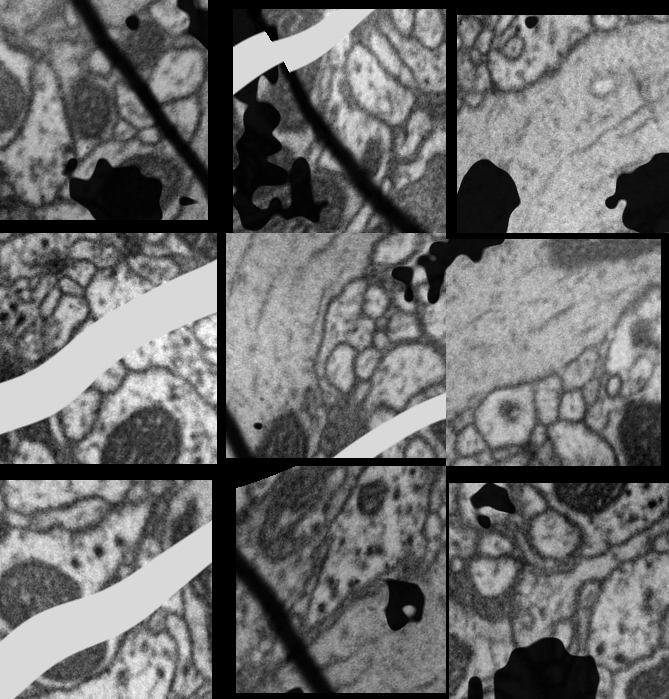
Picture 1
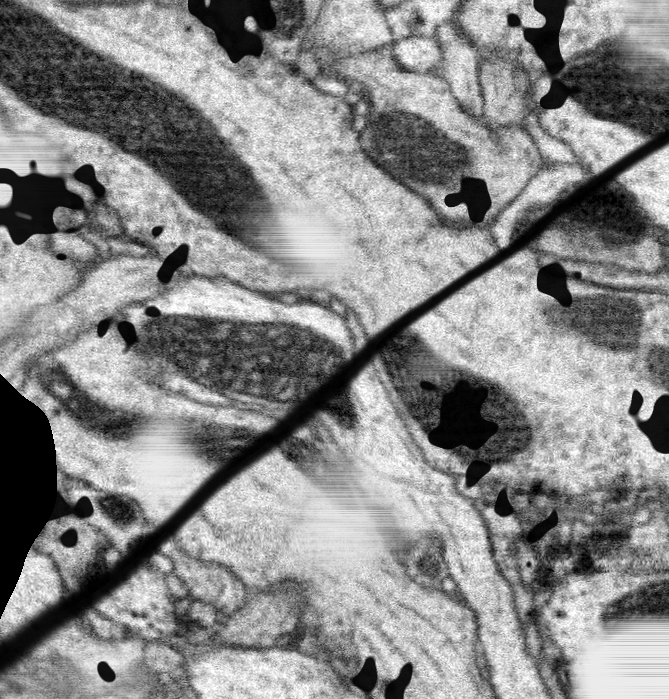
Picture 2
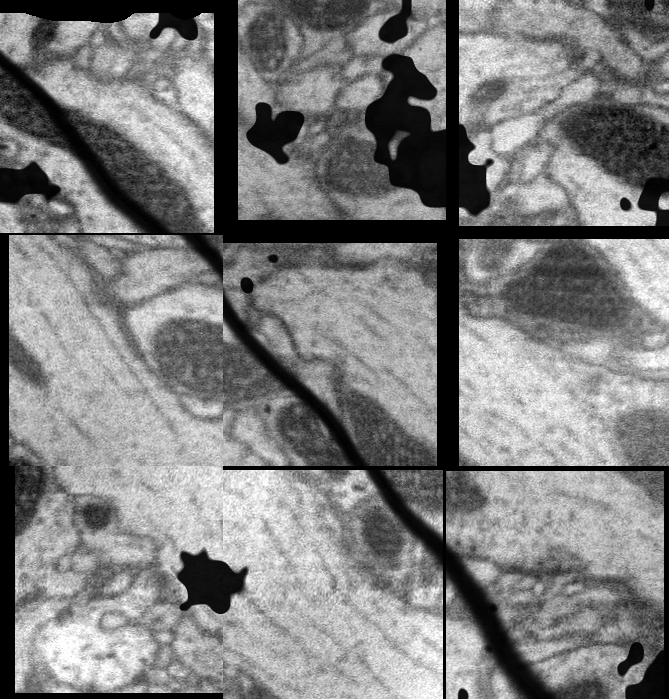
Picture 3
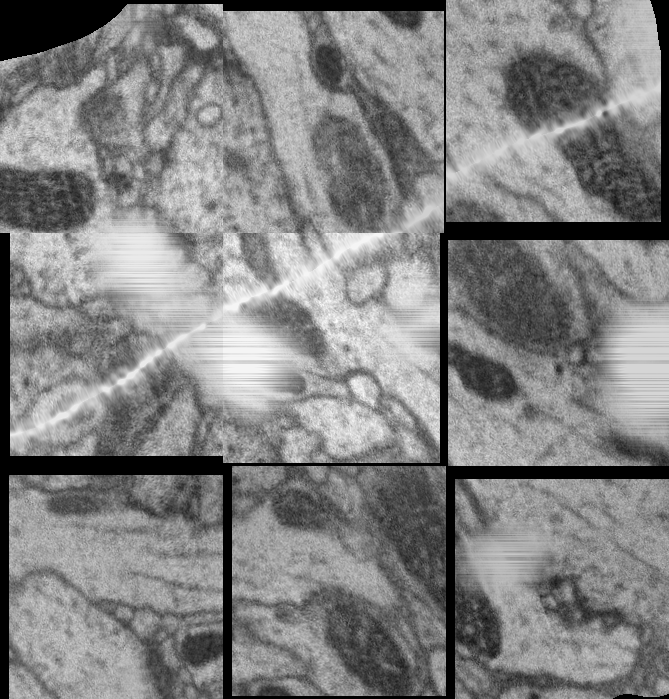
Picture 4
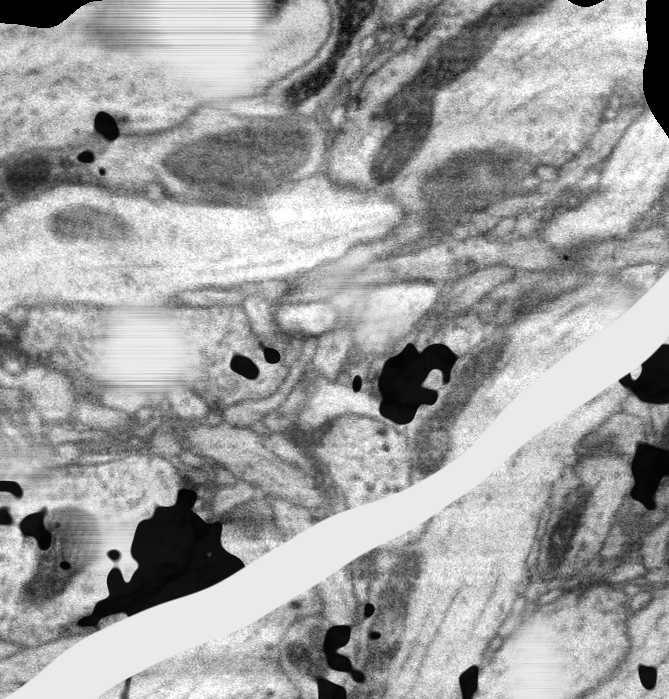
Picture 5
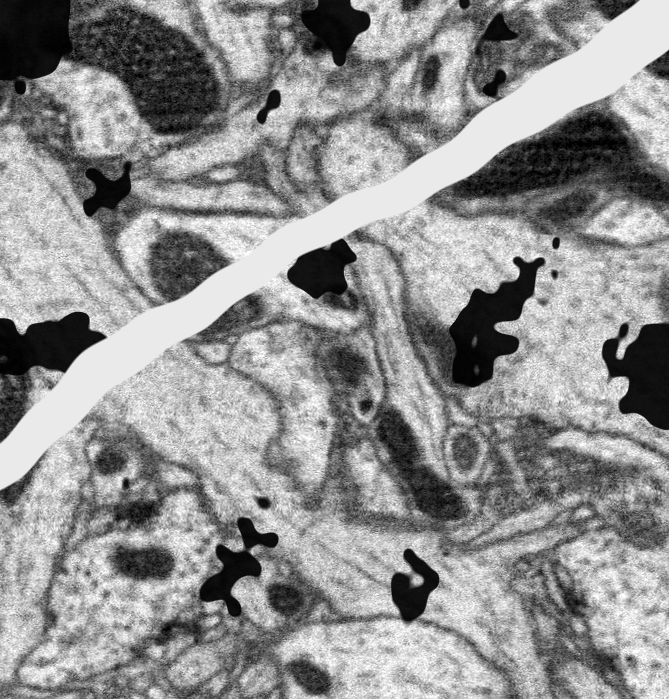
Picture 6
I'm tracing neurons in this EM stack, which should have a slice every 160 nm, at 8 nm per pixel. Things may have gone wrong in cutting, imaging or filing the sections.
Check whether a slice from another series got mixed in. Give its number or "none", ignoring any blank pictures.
1

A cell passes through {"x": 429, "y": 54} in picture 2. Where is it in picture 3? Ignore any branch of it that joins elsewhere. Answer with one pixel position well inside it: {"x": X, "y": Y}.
{"x": 363, "y": 92}

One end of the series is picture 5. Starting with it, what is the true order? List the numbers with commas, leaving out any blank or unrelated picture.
5, 4, 2, 3, 6

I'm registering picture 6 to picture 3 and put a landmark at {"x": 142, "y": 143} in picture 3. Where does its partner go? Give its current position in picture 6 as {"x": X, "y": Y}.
{"x": 159, "y": 11}

